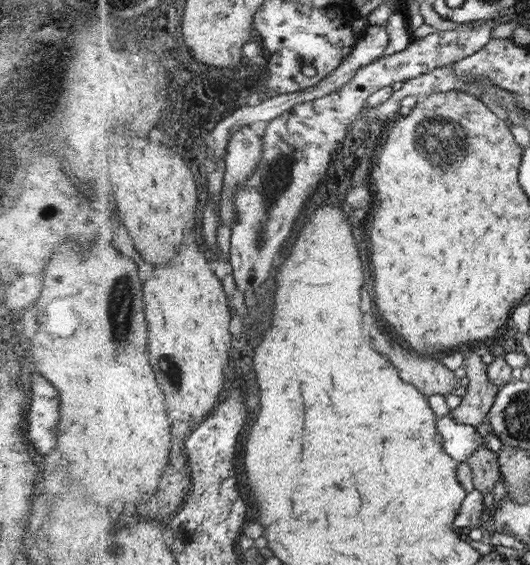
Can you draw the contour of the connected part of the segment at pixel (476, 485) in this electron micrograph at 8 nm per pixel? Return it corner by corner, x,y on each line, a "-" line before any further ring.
480,445
468,459
473,474
473,488
480,491
482,496
491,492
499,479
498,454
488,449
486,445

